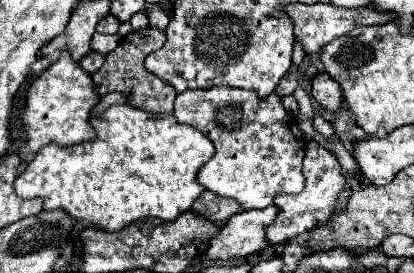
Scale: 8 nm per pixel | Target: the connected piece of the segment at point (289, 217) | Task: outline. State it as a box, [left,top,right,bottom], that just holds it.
[266,140,346,244]

